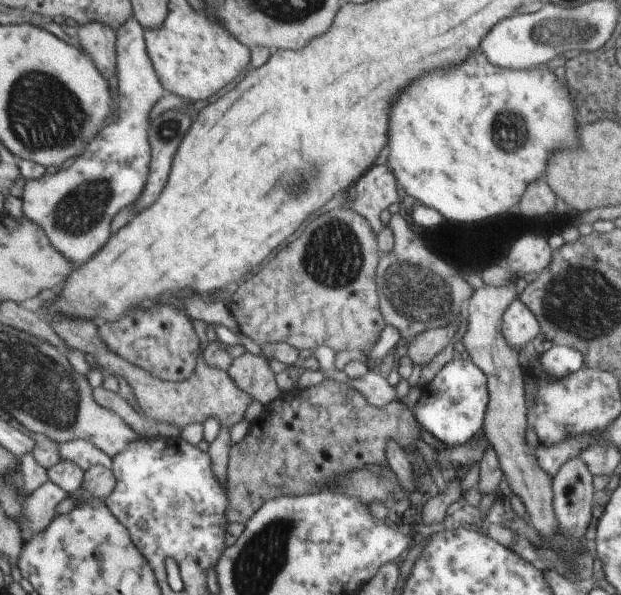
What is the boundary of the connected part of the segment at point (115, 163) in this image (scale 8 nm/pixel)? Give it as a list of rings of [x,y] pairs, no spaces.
[[[131,16],[115,32],[115,75],[118,80],[118,110],[114,120],[90,143],[84,155],[76,157],[60,168],[54,174],[25,179],[23,186],[23,214],[28,220],[33,220],[49,237],[53,247],[64,255],[72,264],[82,265],[90,259],[90,255],[104,245],[110,235],[110,221],[112,217],[126,205],[134,203],[142,193],[148,175],[148,161],[150,161],[149,124],[148,115],[155,103],[162,97],[165,89],[154,72],[152,61],[149,59],[148,49],[145,47],[144,29]]]

